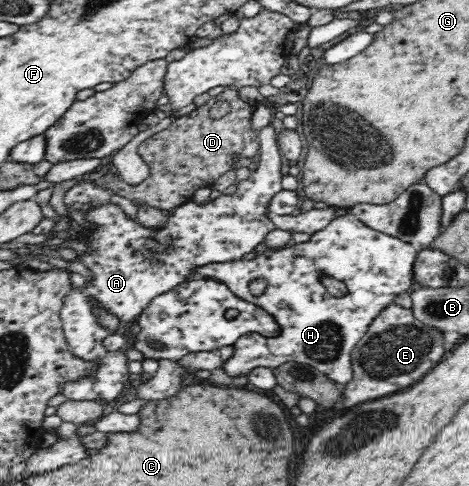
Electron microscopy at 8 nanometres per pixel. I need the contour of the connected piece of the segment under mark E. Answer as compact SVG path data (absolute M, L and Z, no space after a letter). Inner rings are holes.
M393 304L383 309L353 349L354 373L351 381L343 385L347 397L345 405L353 407L411 388L444 359L447 351L443 334L439 328L425 325L415 318L412 308Z

